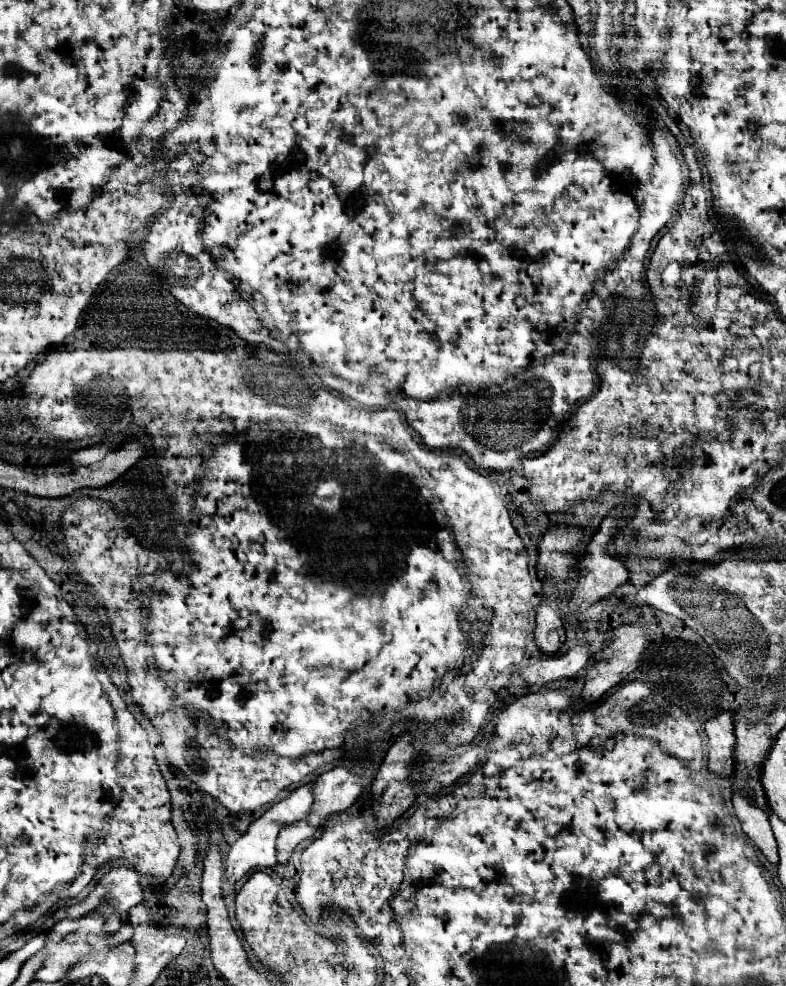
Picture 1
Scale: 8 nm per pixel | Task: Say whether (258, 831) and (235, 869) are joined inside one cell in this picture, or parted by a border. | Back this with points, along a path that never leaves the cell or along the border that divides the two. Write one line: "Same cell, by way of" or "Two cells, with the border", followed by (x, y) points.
Same cell, by way of (253, 852)

